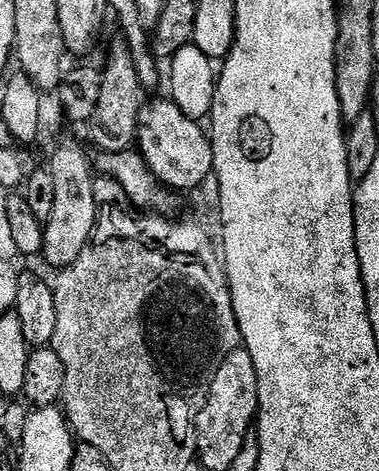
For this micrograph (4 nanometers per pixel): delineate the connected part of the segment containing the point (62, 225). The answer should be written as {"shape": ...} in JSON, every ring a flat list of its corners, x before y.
{"shape":[[66,138,54,150,50,158,48,169,56,188,56,200,53,201,51,218,44,223,44,244,41,257,46,258,50,266,65,268,84,252,93,236,94,226,97,224,97,204,93,196,93,186,96,177,92,158,86,155,86,150,78,142]]}

